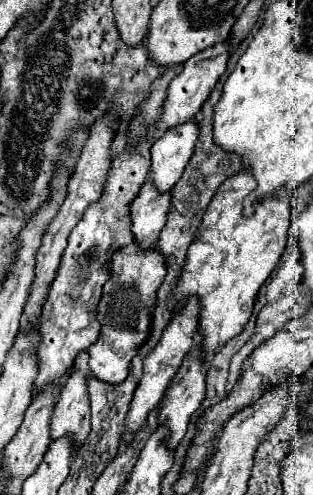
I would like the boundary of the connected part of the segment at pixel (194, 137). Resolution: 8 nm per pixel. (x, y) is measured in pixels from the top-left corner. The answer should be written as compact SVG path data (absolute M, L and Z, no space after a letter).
M191 119L183 125L167 129L167 133L157 139L151 147L151 169L149 175L157 189L169 191L183 175L193 149L199 141L199 121Z

